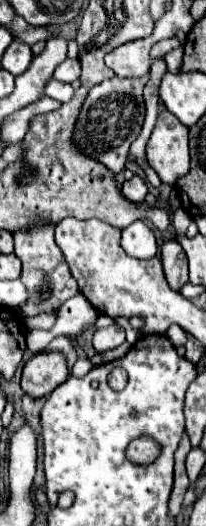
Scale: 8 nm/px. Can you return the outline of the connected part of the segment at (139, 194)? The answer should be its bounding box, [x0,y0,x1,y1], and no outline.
[123,177,147,203]

